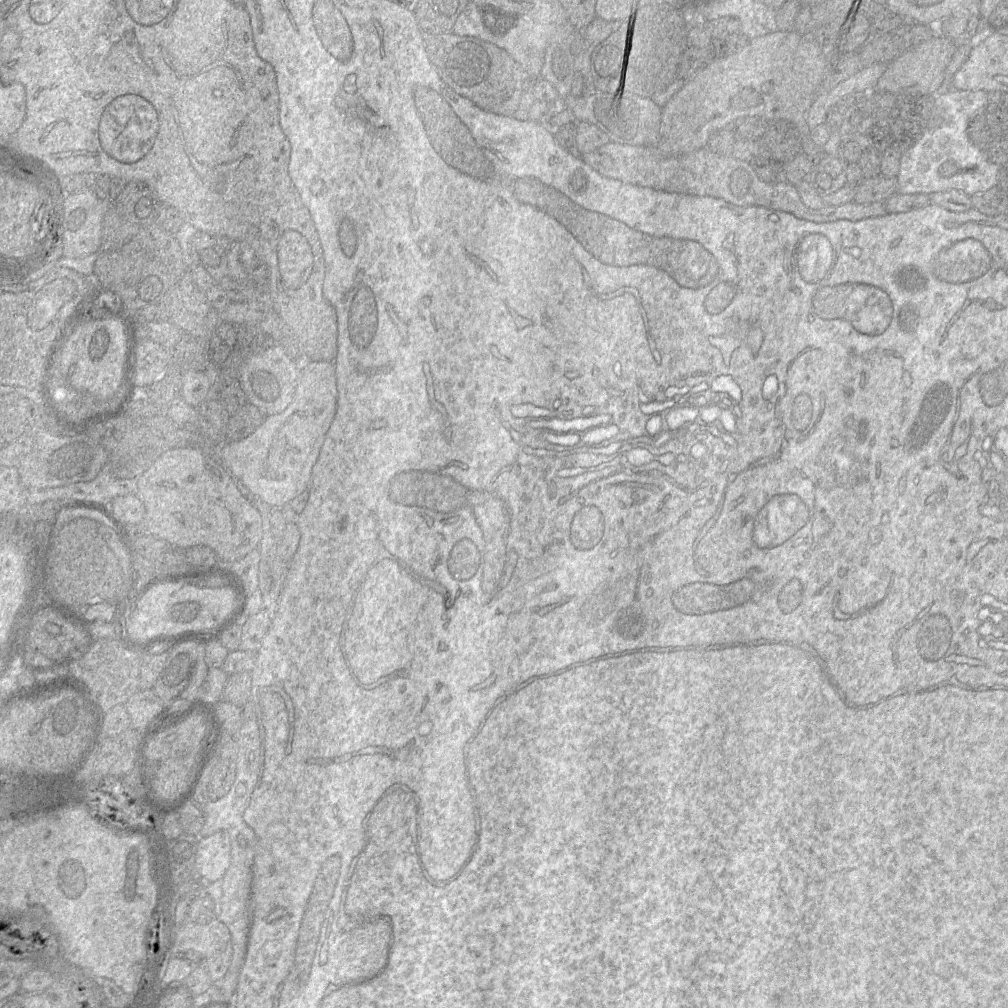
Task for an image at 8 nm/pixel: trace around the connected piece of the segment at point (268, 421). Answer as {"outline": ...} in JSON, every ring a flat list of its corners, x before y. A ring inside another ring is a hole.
{"outline":[[327,361,310,362,307,366,299,368,296,389,293,395,293,399,291,403,288,405,288,407,278,414,266,415,263,423,246,438,235,442,224,442,218,448,218,459,234,478,240,481,249,491,258,496,272,508,285,508,286,506,288,506,291,500,300,495,302,492,309,490,312,468,318,459,320,449,323,445,326,433,328,432,333,418,335,416,336,408,337,386,334,363]]}

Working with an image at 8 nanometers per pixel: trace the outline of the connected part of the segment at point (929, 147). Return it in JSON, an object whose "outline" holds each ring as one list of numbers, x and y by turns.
{"outline":[[983,90,939,92,933,104,932,118,924,136,909,151,902,154,897,179,897,194,925,194,958,190,968,196,998,186,1000,168,990,162,986,151,975,147,967,137,971,117,988,104]]}

